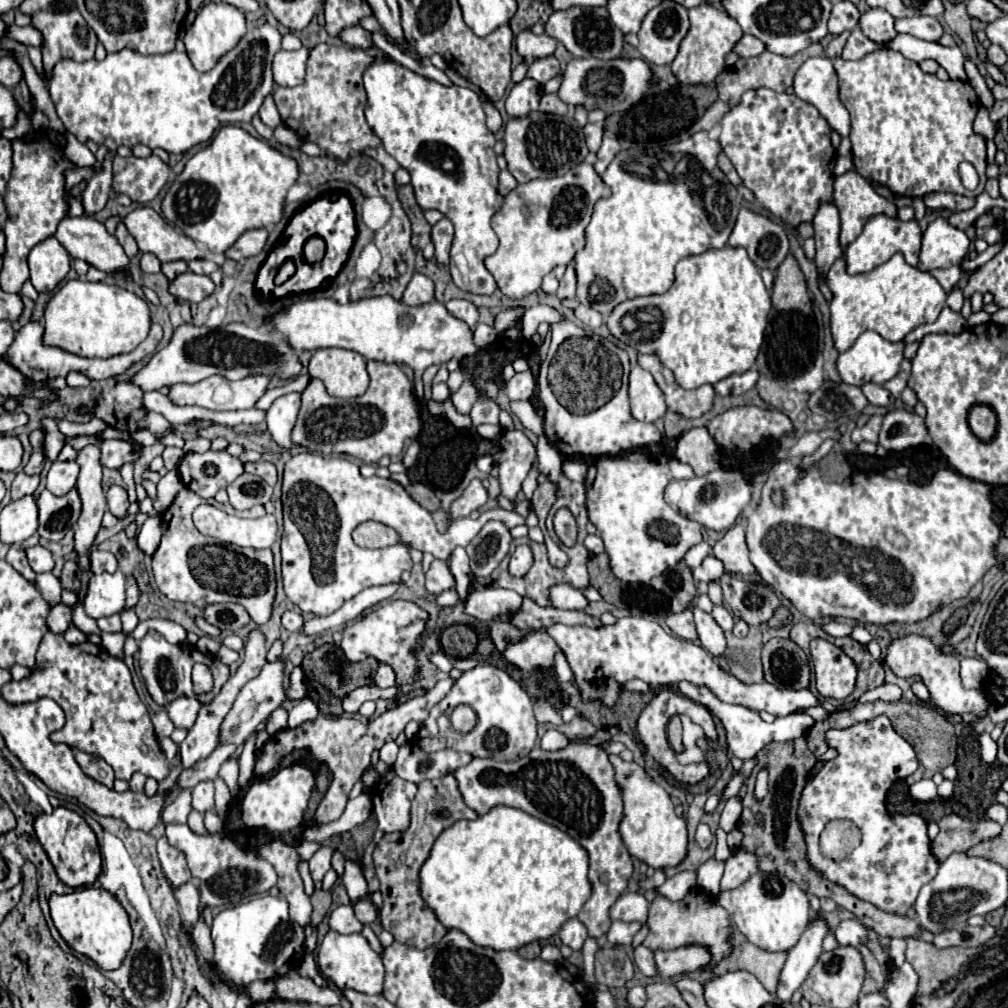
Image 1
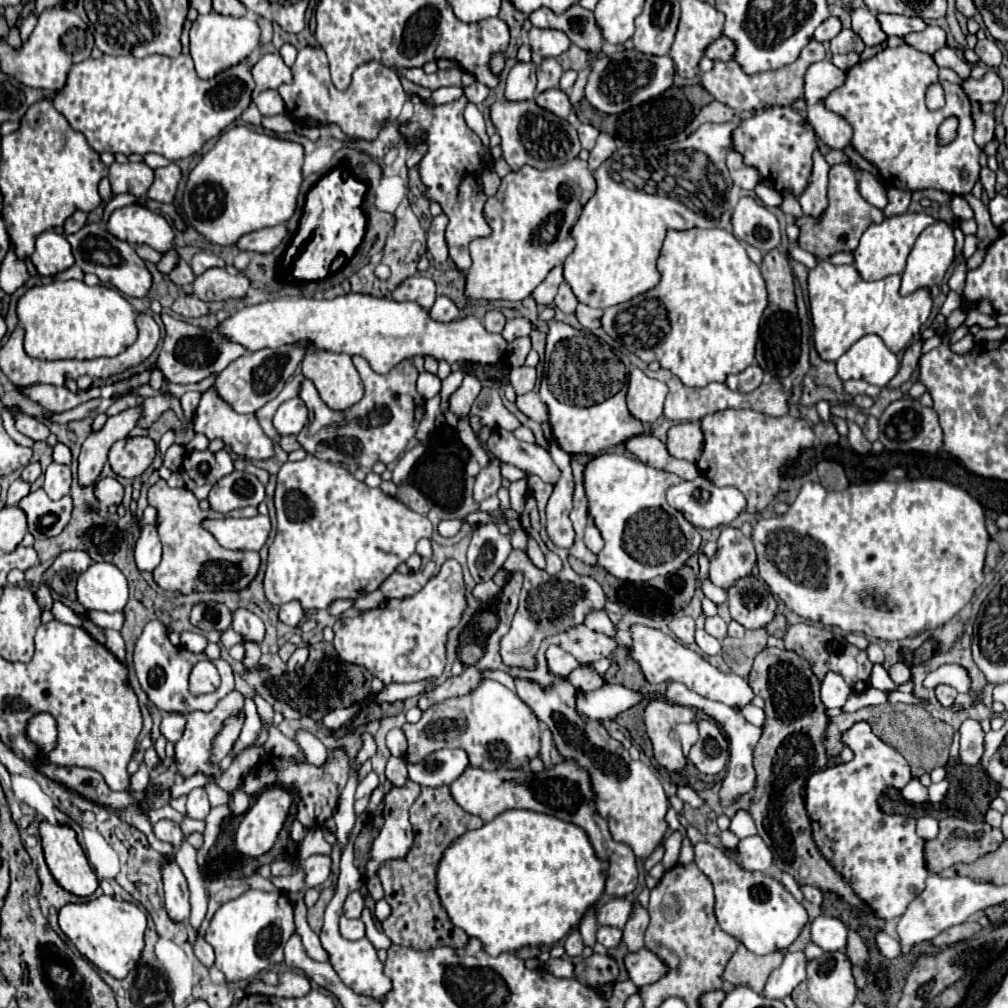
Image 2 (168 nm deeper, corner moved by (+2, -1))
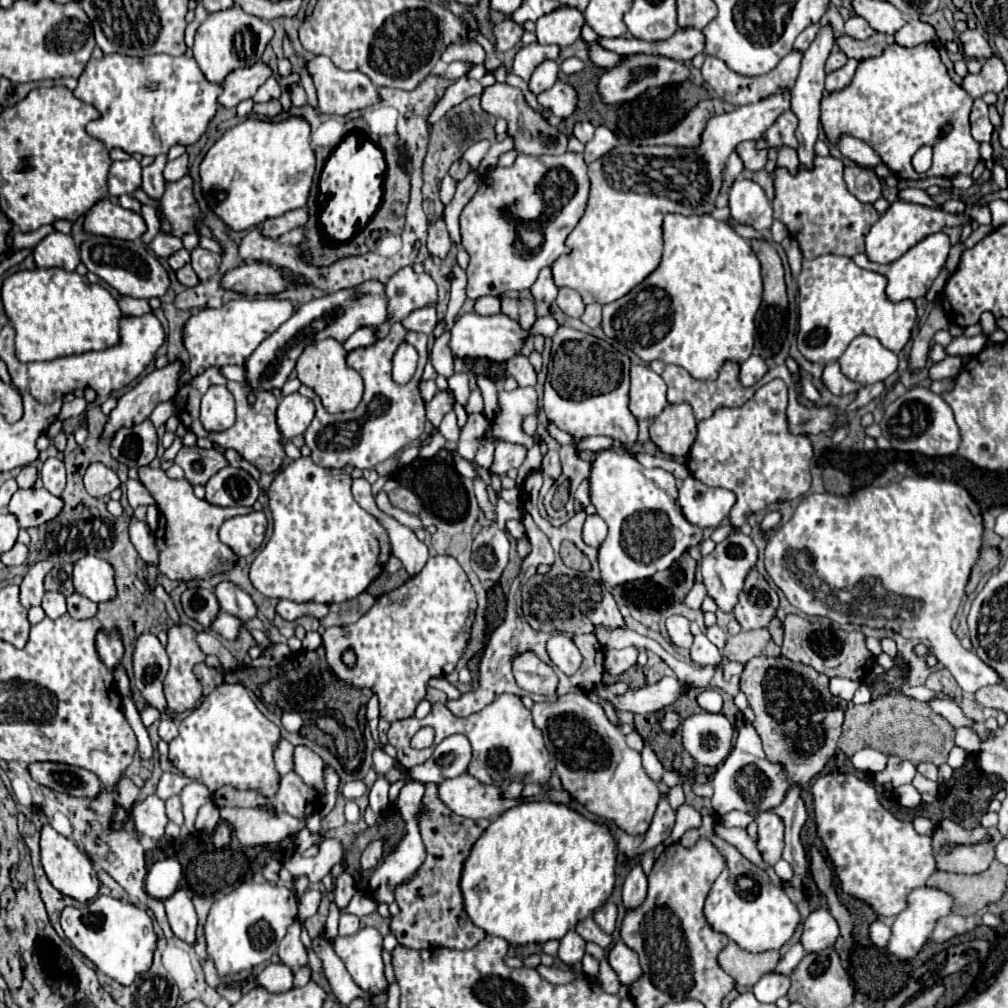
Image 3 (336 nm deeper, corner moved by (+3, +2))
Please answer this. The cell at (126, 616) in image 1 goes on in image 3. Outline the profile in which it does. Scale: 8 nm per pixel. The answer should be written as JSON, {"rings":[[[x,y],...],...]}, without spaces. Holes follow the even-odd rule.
{"rings":[[[71,594],[67,598],[67,612],[73,616],[73,618],[79,618],[79,620],[85,620],[85,618],[95,618],[97,616],[97,604],[95,602],[89,602],[85,596],[81,594]]]}

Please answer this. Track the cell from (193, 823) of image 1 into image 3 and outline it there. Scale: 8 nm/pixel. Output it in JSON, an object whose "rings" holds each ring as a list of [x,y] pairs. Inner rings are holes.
{"rings":[[[35,762],[29,766],[29,772],[33,780],[39,784],[63,792],[75,798],[97,798],[103,790],[101,780],[97,774],[77,768],[77,766],[67,766],[67,764],[57,764],[57,762]]]}

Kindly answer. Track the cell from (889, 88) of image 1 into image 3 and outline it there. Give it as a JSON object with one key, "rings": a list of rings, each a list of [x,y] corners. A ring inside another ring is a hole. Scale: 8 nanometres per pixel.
{"rings":[[[891,44],[879,56],[859,62],[855,78],[847,88],[831,92],[827,98],[821,100],[821,122],[831,142],[837,142],[839,134],[847,132],[869,144],[881,156],[883,164],[901,180],[921,180],[929,176],[941,176],[951,180],[957,174],[971,174],[975,164],[981,160],[979,142],[973,140],[969,132],[971,104],[973,98],[969,98],[969,94],[965,94],[965,90],[949,78],[947,68],[943,66],[939,52],[933,44],[919,44],[913,48]],[[947,122],[953,124],[953,130],[949,136],[939,138],[939,128]],[[925,144],[933,146],[933,164],[925,174],[917,174],[911,158]]]}

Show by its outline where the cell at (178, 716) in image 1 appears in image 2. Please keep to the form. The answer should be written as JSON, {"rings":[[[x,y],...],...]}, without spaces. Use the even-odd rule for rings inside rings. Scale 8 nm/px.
{"rings":[[[166,713],[164,719],[162,719],[162,725],[160,725],[160,731],[166,737],[166,741],[176,743],[182,737],[184,727],[186,727],[186,717],[184,715],[180,715],[180,713]]]}

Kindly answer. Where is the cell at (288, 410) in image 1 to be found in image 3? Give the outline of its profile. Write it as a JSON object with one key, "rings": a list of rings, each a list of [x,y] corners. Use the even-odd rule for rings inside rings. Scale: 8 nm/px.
{"rings":[[[299,392],[289,394],[279,400],[277,408],[277,426],[285,438],[303,434],[315,416],[313,402]]]}

